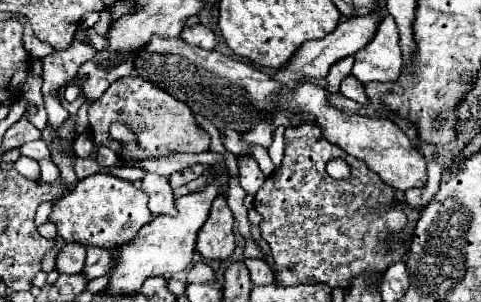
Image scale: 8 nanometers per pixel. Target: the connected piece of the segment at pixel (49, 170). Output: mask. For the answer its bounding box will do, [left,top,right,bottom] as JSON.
[38,159,60,183]

